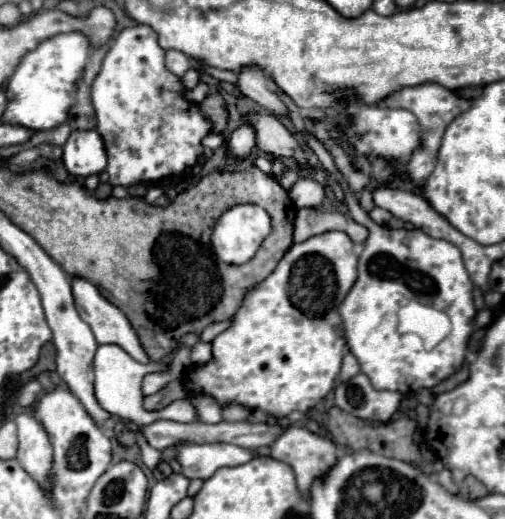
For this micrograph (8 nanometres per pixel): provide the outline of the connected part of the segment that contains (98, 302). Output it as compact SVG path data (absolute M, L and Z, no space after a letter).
M69 276L69 282L71 282L73 298L75 298L75 308L77 308L79 316L91 326L95 340L97 340L99 344L117 344L117 346L121 346L127 354L131 354L133 358L137 358L139 362L147 364L149 358L147 358L147 354L143 352L143 348L141 348L141 344L139 344L139 338L137 338L135 330L131 328L129 320L125 318L125 314L123 314L119 308L115 308L107 298L103 298L101 292L97 290L97 286L93 286L89 280L77 278L77 276Z

